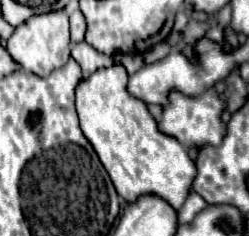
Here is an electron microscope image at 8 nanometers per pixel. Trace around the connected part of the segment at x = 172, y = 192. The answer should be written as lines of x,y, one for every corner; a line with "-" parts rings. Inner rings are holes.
120,65
96,69
88,79
84,79
76,89
80,129
92,143
124,201
134,203
140,195
156,195
174,211
180,211
192,189
196,165
176,139
164,137
156,129
156,121
146,105
126,91
126,83
128,75

